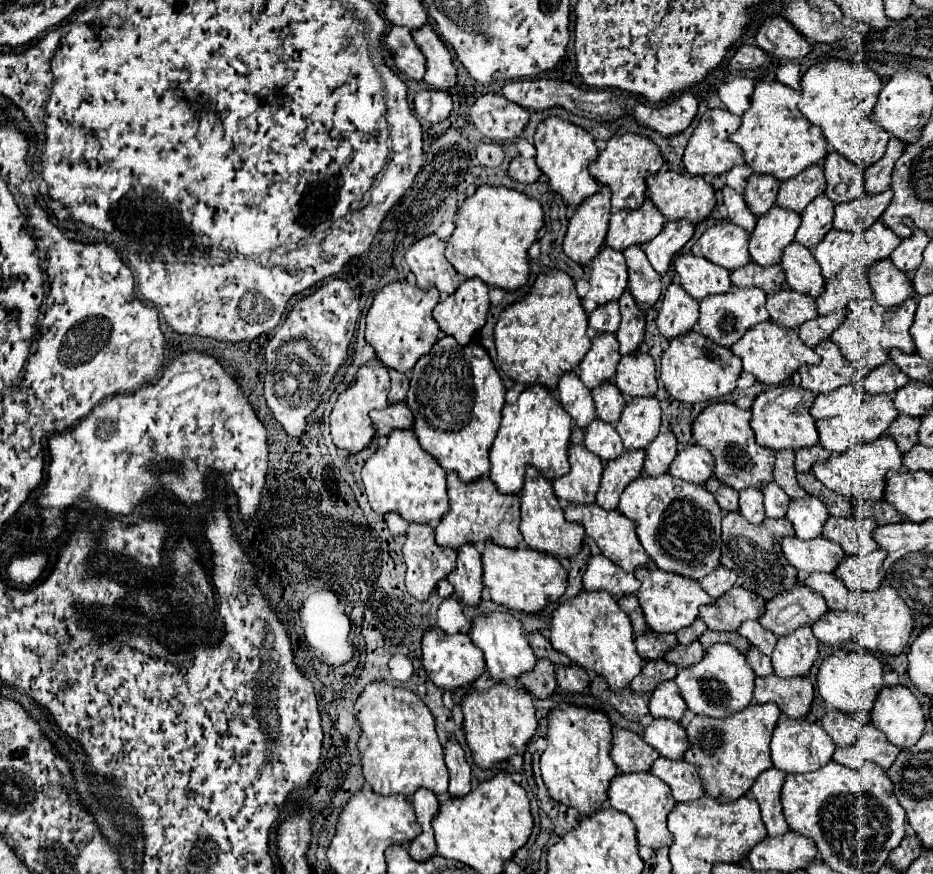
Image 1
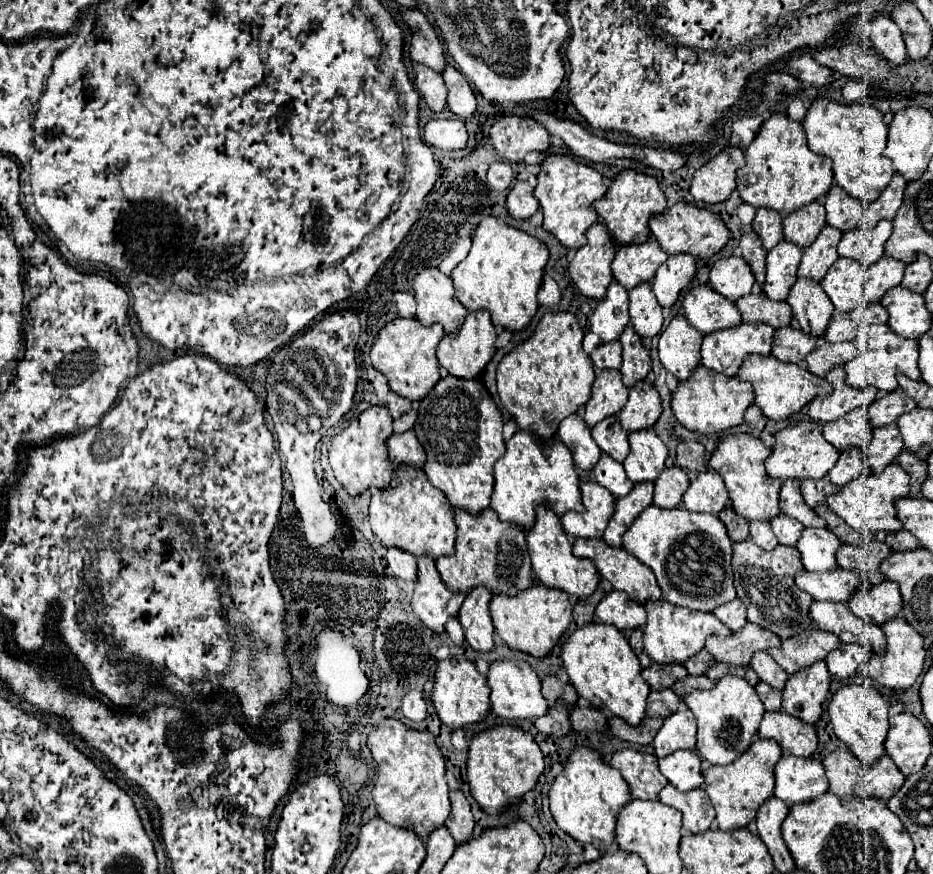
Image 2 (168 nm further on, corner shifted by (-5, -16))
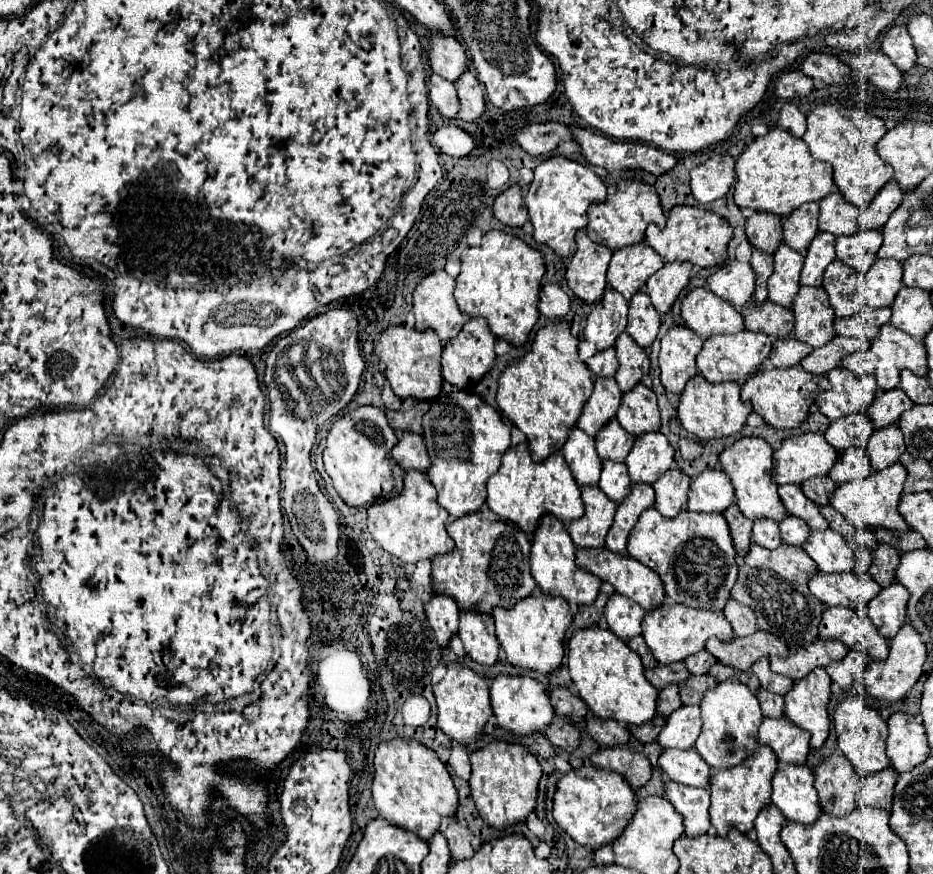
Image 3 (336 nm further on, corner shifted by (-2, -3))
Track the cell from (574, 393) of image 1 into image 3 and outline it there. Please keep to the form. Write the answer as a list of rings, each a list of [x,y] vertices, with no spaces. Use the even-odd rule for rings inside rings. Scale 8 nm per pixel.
[[[578,427],[570,429],[570,437],[566,445],[562,447],[562,455],[568,461],[568,467],[572,471],[572,477],[576,479],[578,487],[586,485],[598,485],[602,461],[596,455],[594,439],[588,437]]]

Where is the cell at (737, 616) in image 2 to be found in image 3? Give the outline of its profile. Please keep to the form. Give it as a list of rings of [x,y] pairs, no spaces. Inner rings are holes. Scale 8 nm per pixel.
[[[730,599],[728,605],[724,607],[724,615],[730,621],[730,625],[734,627],[736,637],[746,637],[746,635],[752,635],[758,631],[758,623],[756,623],[756,617],[752,615],[752,611],[734,599]]]

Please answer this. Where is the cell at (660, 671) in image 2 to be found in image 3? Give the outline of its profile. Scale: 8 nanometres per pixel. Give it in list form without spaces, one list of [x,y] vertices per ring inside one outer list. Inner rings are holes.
[[[672,663],[672,665],[658,665],[654,669],[646,671],[646,679],[656,687],[656,689],[664,689],[668,685],[678,685],[684,679],[688,679],[690,673],[686,669],[684,663]]]

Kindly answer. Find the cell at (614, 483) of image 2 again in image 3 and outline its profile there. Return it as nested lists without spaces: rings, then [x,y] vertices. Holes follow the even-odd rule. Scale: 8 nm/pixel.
[[[604,461],[602,467],[602,477],[598,485],[614,503],[622,503],[624,497],[632,491],[632,483],[626,473],[624,463],[614,463],[614,461]]]

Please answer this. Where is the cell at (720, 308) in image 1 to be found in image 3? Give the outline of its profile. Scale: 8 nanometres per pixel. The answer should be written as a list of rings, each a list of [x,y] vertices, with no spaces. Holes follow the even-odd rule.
[[[740,331],[736,335],[714,335],[708,341],[704,341],[702,351],[698,353],[698,369],[700,375],[710,383],[724,383],[734,381],[738,385],[744,385],[754,373],[760,371],[762,363],[770,357],[772,339],[764,333],[754,331]]]

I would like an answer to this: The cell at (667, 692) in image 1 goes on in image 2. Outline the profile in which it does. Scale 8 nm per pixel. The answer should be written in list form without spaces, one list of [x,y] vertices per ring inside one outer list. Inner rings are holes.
[[[679,708],[671,716],[665,718],[663,726],[659,728],[653,746],[657,758],[665,758],[675,750],[693,750],[695,748],[695,718],[687,708]]]

